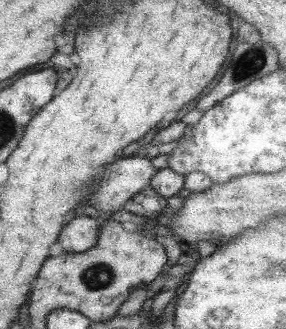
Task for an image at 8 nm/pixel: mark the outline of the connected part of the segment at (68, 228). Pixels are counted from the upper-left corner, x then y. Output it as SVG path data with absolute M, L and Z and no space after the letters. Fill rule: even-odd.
M70 216L58 235L58 244L64 252L84 252L94 246L99 226L90 217Z

